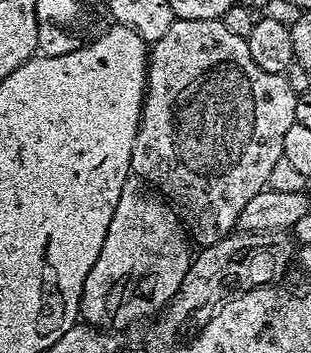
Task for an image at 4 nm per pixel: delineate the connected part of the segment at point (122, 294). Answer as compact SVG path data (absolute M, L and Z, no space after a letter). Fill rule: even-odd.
M130 175L124 182L124 190L120 190L120 202L116 202L116 214L112 214L112 222L108 222L108 234L104 238L104 246L100 246L100 258L96 258L96 266L88 270L88 278L84 278L82 287L82 306L80 316L85 323L95 324L107 330L127 330L137 320L145 316L157 317L170 299L180 290L180 282L184 282L184 274L188 274L188 266L192 259L192 241L177 211L168 203L161 192L154 191L139 176Z

